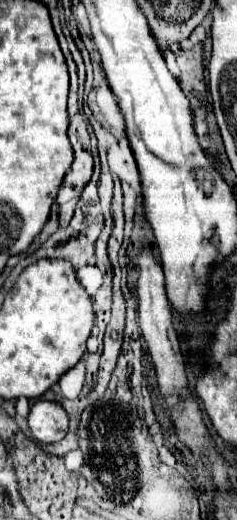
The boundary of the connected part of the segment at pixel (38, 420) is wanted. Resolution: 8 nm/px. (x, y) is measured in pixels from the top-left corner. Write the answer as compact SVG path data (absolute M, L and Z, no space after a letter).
M36 400L28 416L28 428L34 442L40 444L60 442L68 430L68 414L56 402Z

